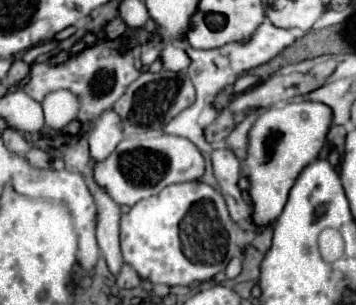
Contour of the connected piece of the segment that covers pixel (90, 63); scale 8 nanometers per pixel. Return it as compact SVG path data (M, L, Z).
M102 42L94 48L88 48L86 52L78 54L78 56L70 58L66 64L52 66L48 62L40 62L40 64L32 66L30 82L24 86L24 92L30 98L34 98L36 102L42 102L48 92L66 88L66 90L74 92L80 100L80 112L78 112L80 122L90 124L90 120L94 120L94 116L98 116L98 112L102 112L102 108L110 108L138 76L140 76L140 70L134 66L132 52L118 54L116 42Z

